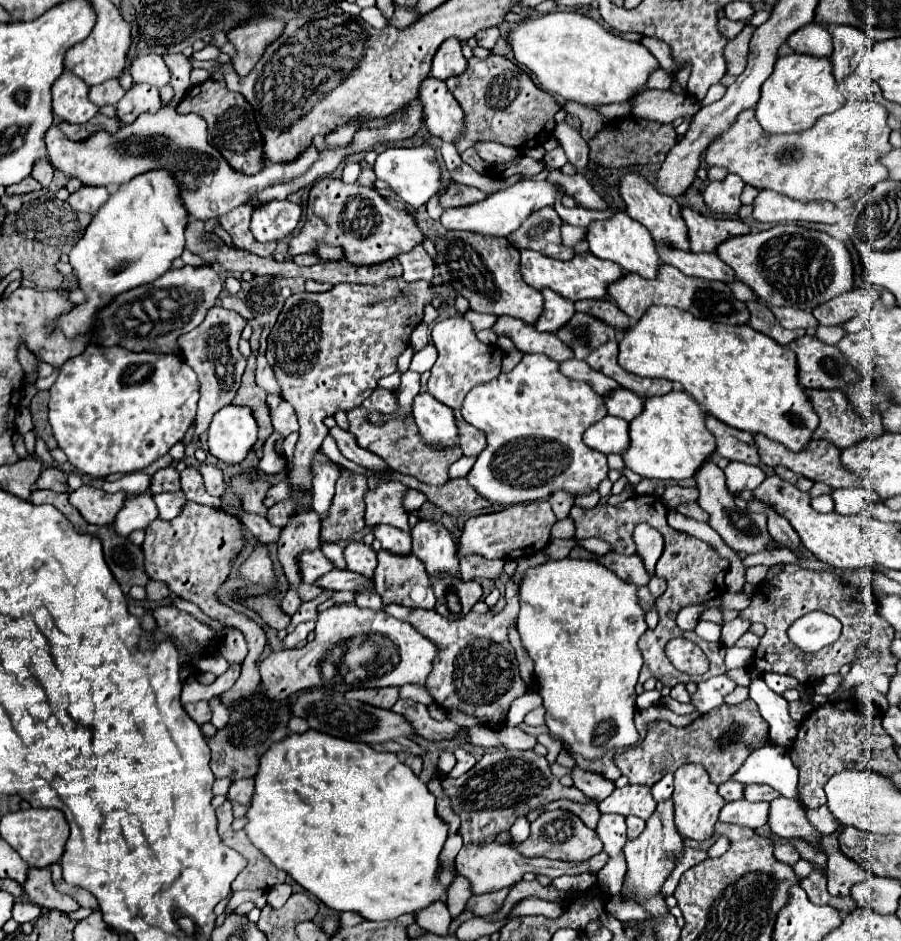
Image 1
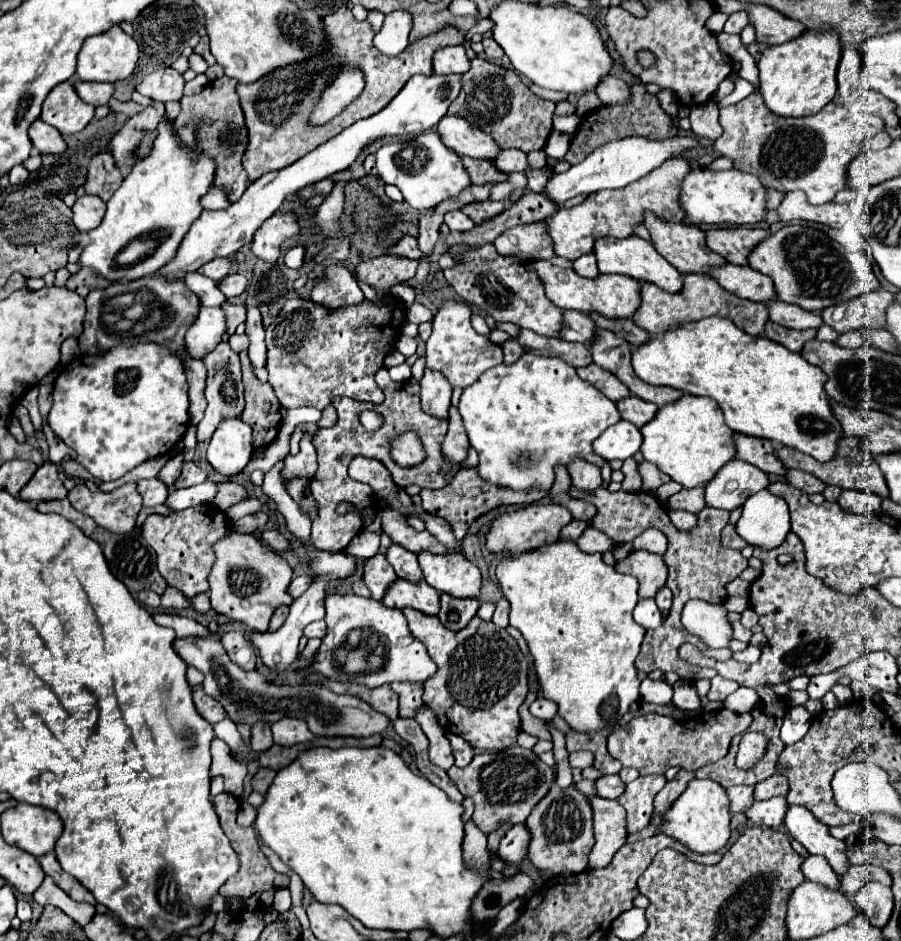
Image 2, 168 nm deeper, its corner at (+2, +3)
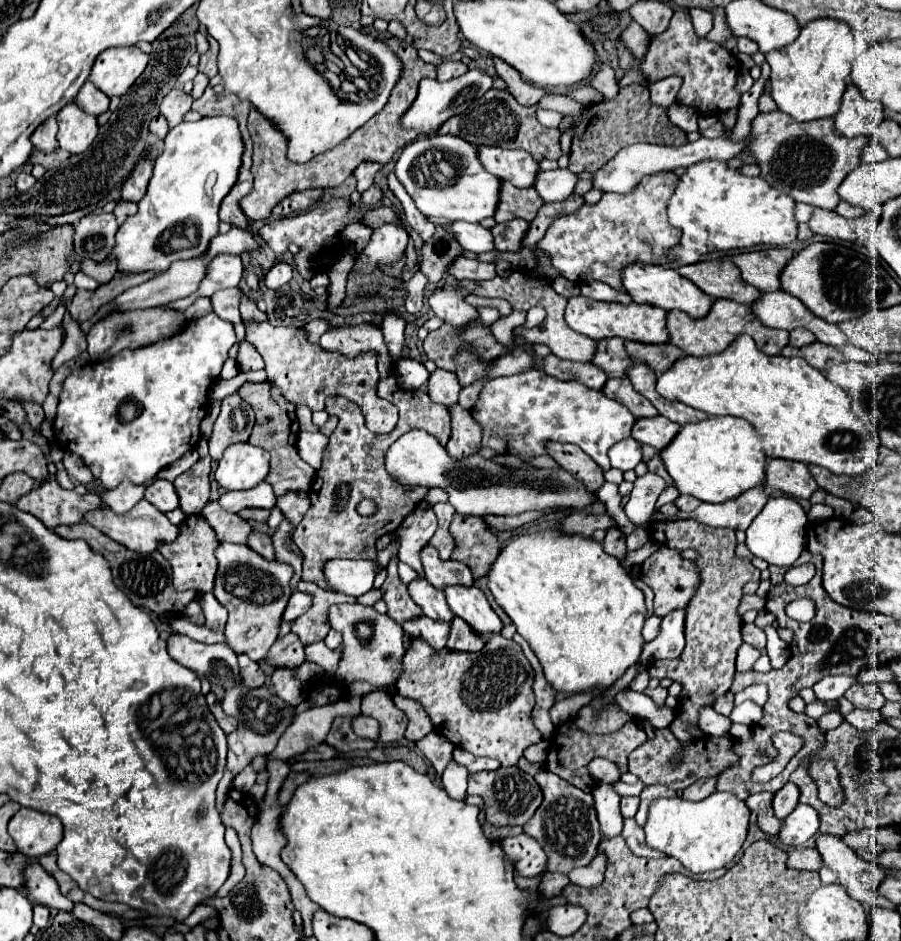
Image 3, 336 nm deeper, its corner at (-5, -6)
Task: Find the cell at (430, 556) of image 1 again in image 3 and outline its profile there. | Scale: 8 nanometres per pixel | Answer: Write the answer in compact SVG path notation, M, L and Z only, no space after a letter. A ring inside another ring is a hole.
M447 587L445 589L447 603L451 611L461 617L475 633L479 633L483 639L491 633L501 633L503 623L497 617L497 613L491 609L487 597L481 589L473 587Z

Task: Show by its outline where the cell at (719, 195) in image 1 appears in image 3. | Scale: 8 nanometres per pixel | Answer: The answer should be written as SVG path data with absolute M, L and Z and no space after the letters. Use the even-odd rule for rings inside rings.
M703 161L687 167L667 203L667 215L669 225L682 230L681 243L675 247L675 251L671 251L675 265L697 263L703 255L713 251L735 251L755 245L785 247L797 239L795 199L777 191L761 177L747 177L739 169L731 169L725 161Z

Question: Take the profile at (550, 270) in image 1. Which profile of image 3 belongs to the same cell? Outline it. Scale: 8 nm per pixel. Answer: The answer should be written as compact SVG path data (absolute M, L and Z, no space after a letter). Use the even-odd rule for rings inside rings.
M571 297L565 309L565 321L573 331L587 335L593 341L621 337L629 341L659 345L659 343L667 343L671 337L667 331L667 313L653 305L639 305L639 303L621 305L621 303L601 303L587 297Z

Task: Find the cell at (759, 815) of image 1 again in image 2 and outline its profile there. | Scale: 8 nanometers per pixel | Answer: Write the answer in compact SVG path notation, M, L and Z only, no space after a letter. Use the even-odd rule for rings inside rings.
M770 798L762 802L754 802L748 812L744 812L744 818L754 826L768 826L778 828L784 820L784 814L788 810L786 798Z

